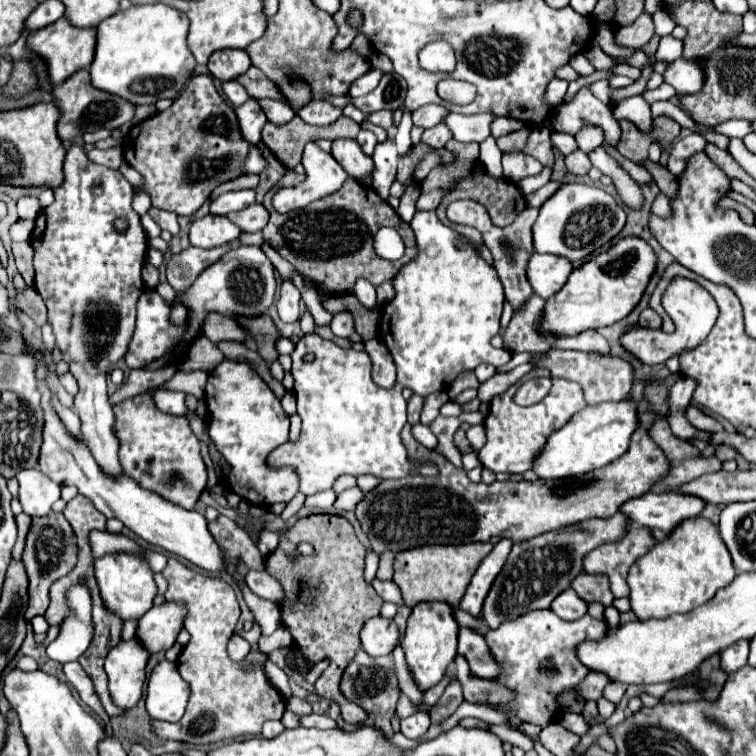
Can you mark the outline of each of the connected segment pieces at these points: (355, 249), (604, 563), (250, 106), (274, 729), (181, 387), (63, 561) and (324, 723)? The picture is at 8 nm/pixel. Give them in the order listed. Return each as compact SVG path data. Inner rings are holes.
M290 172L266 194L264 206L270 212L270 222L262 230L262 234L264 234L264 240L282 258L286 258L300 274L310 276L312 282L326 294L352 292L352 286L360 276L370 280L374 286L386 280L392 280L396 276L402 264L398 260L392 262L392 260L380 258L372 248L372 238L380 226L392 226L404 238L408 238L408 260L412 260L418 254L412 228L400 220L400 216L386 200L382 200L370 186L362 186L356 178L348 178L338 192L324 196L312 202L310 206L298 210L298 216L296 212L292 214L276 212L276 208L272 206L274 190L284 186L296 186L304 180L306 180L304 174Z
M630 526L624 540L602 544L600 548L592 550L584 558L584 570L588 574L606 574L610 580L610 590L616 598L628 596L626 576L630 566L642 558L654 546L654 538L648 528L634 528Z
M250 98L240 108L234 108L234 110L236 110L236 116L240 120L240 128L244 132L244 138L252 140L252 144L258 144L262 138L262 128L268 122L258 100Z
M268 720L268 722L264 724L262 736L264 736L264 738L276 738L276 736L282 734L282 732L284 732L284 726L282 726L280 720Z
M177 371L174 378L162 385L160 389L188 392L188 394L196 396L198 400L204 400L207 378L208 373L204 371L191 373Z
M50 512L48 516L32 518L32 526L30 526L30 532L26 538L22 562L26 566L28 580L30 580L30 584L28 584L28 610L26 610L24 618L30 620L32 616L46 612L48 602L50 602L48 588L52 586L54 580L68 574L76 564L76 536L72 532L72 526L68 524L68 520L62 514Z
M311 714L304 716L300 719L300 725L306 728L319 728L319 729L330 729L336 728L337 725L334 720L326 718L325 715Z

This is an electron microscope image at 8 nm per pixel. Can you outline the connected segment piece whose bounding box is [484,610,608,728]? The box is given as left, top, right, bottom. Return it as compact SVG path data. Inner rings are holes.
M552 610L528 612L526 616L518 616L516 620L506 620L496 630L488 630L484 636L500 668L500 676L494 678L494 682L500 682L516 692L516 698L508 704L488 706L502 714L514 712L522 722L532 722L542 728L552 724L562 710L562 704L558 700L562 690L574 690L590 674L590 670L584 668L584 664L576 656L578 646L588 640L602 640L606 634L608 626L604 620L596 620L586 614L576 622L566 622Z

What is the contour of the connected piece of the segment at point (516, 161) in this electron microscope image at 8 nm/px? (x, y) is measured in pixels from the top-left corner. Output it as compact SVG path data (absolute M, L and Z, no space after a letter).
M508 152L502 156L502 166L504 166L504 176L512 182L520 182L526 176L538 174L542 170L540 162L524 152Z

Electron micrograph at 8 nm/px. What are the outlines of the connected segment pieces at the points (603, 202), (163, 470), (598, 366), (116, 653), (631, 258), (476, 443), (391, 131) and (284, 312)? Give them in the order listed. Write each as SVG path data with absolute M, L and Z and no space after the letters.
M564 184L540 208L540 216L532 226L534 250L564 256L570 262L576 262L618 236L624 224L624 208L604 190L586 184Z
M148 392L136 394L132 398L126 398L118 404L114 404L116 414L116 436L120 440L120 464L124 468L124 474L130 476L136 484L142 488L156 492L164 500L178 504L186 510L194 510L200 494L206 490L206 466L200 456L200 442L190 430L186 416L170 416L160 410L156 410L156 404Z
M550 350L550 354L536 362L538 366L544 366L552 372L552 376L576 380L584 388L586 402L590 406L602 404L602 402L620 402L628 394L632 386L632 366L626 360L620 358L602 358L596 352L574 352L574 350Z
M132 638L132 642L120 642L106 656L106 674L108 674L108 690L112 702L120 710L130 710L138 704L144 686L144 668L150 654L142 648L142 644Z
M622 238L610 250L584 262L572 270L572 276L560 292L546 300L544 312L538 322L542 336L578 336L586 330L612 326L626 318L640 302L644 288L656 268L654 250L640 238Z
M478 424L478 426L470 426L470 428L466 430L466 438L468 438L470 446L472 446L472 452L478 452L478 450L484 446L484 442L486 442L484 426L482 426L482 424Z
M388 110L374 112L374 114L370 116L370 122L386 128L386 130L388 130L388 136L394 136L394 134L396 134L396 128L394 128L394 124L392 124L392 112L388 112Z
M290 278L282 280L280 290L280 302L278 302L278 314L282 322L296 322L300 318L300 290L294 286Z

